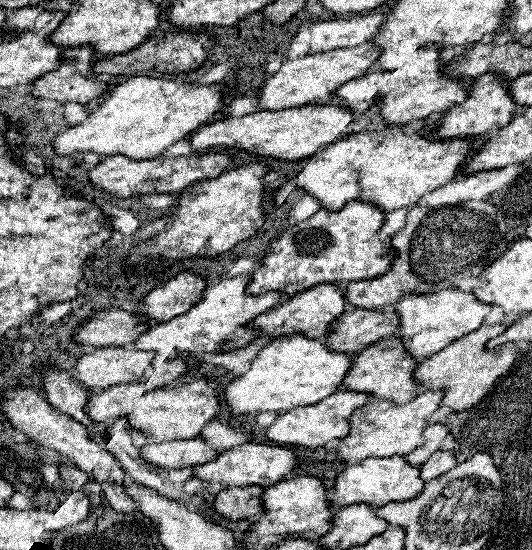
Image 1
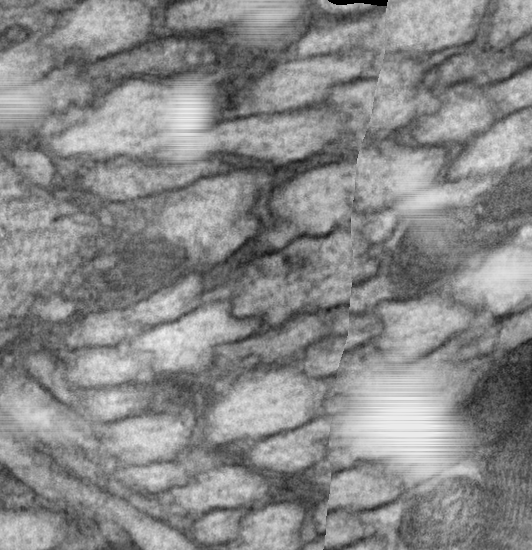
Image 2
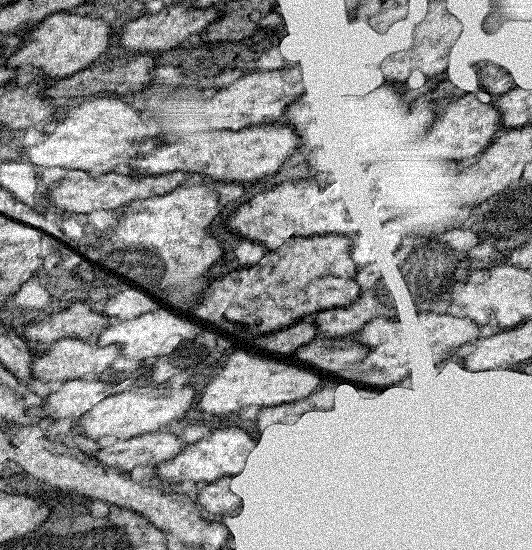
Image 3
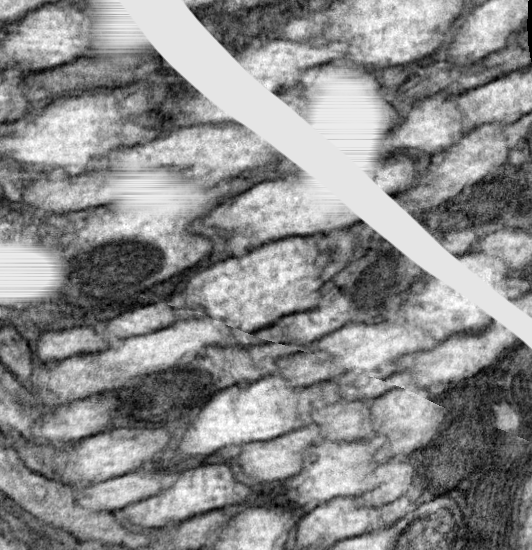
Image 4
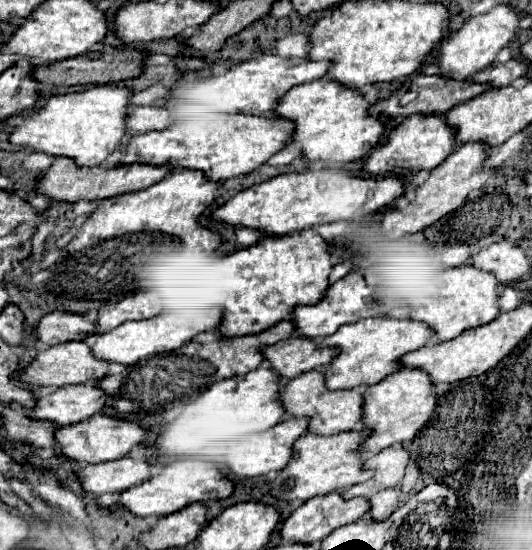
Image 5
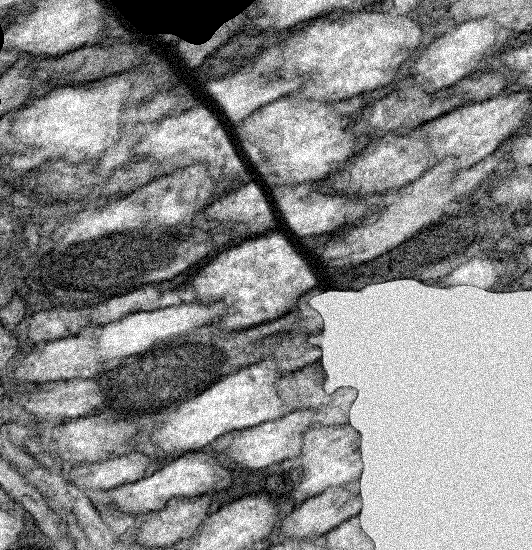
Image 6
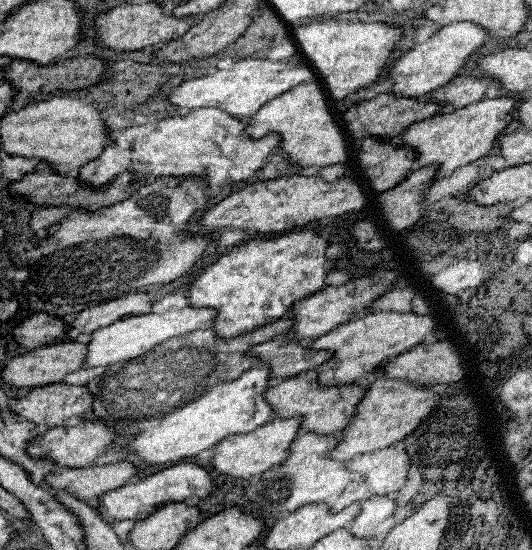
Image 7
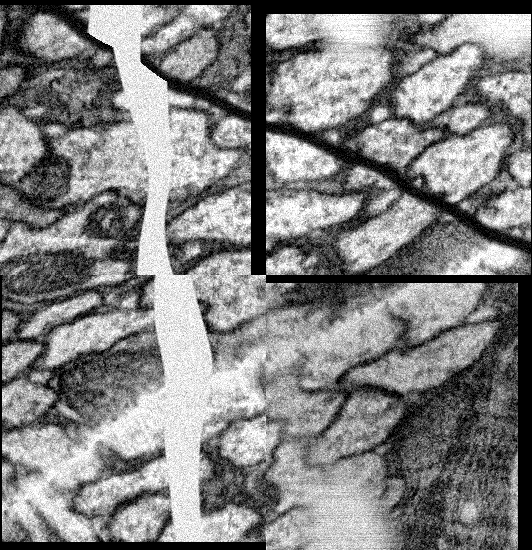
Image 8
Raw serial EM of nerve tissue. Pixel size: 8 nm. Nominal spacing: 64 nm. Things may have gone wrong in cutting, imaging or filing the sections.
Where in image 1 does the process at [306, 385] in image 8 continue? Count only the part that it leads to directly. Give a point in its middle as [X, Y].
[428, 323]

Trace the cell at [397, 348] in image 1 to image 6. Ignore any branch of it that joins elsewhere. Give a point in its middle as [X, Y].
[339, 403]

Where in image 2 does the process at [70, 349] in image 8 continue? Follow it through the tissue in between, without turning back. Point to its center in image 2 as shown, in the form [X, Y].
[184, 346]

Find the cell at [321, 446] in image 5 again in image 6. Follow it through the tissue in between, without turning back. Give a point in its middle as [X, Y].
[327, 459]

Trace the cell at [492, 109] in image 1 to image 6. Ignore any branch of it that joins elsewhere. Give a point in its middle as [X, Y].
[392, 161]

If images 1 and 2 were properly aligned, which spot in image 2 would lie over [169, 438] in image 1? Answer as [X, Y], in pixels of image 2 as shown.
[158, 459]

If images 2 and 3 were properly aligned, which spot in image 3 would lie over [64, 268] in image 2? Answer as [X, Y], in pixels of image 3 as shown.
[53, 259]

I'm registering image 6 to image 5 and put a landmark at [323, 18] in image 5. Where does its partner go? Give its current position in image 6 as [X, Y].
[312, 27]

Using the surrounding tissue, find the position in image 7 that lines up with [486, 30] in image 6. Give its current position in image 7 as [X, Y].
[481, 29]

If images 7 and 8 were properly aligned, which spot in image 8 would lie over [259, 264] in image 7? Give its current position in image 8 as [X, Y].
[239, 269]

